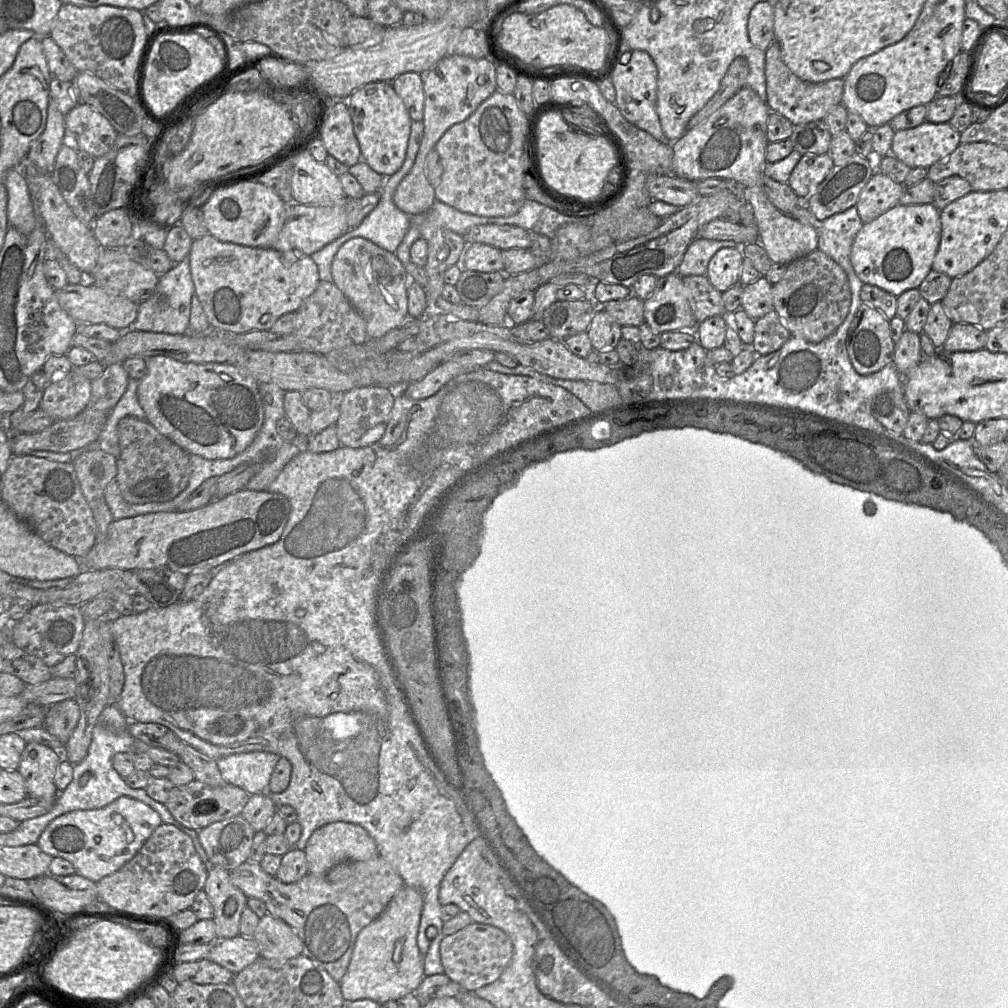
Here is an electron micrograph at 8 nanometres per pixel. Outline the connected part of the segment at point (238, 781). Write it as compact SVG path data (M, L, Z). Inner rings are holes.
M252 751L217 759L217 765L225 783L240 787L251 795L268 792L279 757L271 752Z

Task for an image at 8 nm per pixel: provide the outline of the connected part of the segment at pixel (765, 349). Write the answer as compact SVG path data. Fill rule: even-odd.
M773 310L755 321L751 348L756 355L766 355L779 350L790 336Z

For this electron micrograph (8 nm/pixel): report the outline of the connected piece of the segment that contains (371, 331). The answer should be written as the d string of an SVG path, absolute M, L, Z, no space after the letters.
M357 237L346 241L336 253L331 267L333 283L345 295L366 322L369 339L378 339L408 316L409 275L395 253Z

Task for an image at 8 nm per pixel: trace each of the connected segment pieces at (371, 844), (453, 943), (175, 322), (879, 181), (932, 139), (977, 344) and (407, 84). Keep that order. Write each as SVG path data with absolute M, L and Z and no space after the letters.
M333 822L316 829L307 841L304 849L308 864L308 872L322 875L335 865L344 861L364 861L378 855L376 844L369 833L349 822Z
M471 922L461 930L444 936L440 943L443 973L468 992L496 981L506 969L512 955L512 942L501 929L476 922Z
M187 255L171 270L159 276L153 295L138 304L138 314L131 329L166 334L187 333L189 331L191 299L194 293L195 287L190 272L190 256Z
M876 171L862 190L856 207L861 220L868 223L900 204L903 184Z
M924 121L915 128L896 131L890 154L911 169L928 169L959 146L960 134L949 122Z
M953 323L941 349L946 352L976 351L986 347L987 331L970 323Z
M407 72L397 76L391 85L402 99L412 121L424 116L424 74Z

